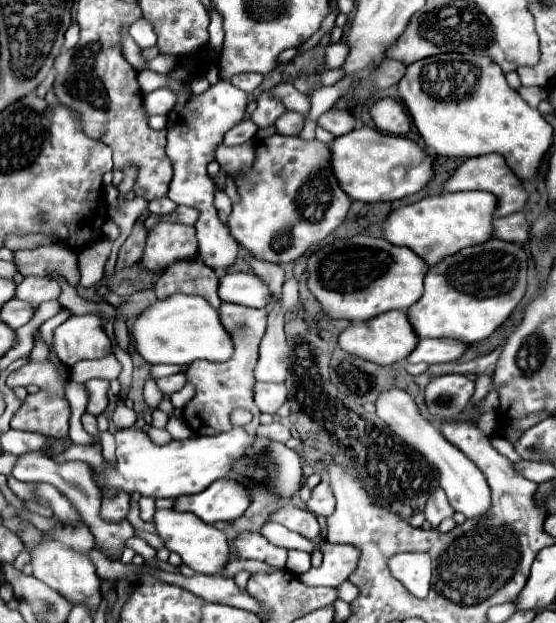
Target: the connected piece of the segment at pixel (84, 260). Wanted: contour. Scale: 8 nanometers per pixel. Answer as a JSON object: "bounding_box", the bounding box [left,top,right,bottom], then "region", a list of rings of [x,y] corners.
{"bounding_box":[78,237,112,287],"region":[[[102,237],[102,239],[94,241],[92,245],[84,247],[82,251],[78,251],[82,287],[92,287],[102,279],[104,263],[110,257],[110,249],[112,249],[112,241],[108,237]]]}

